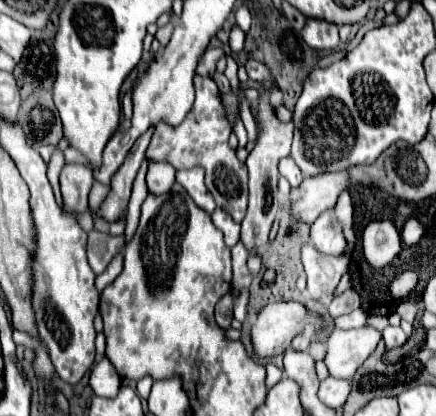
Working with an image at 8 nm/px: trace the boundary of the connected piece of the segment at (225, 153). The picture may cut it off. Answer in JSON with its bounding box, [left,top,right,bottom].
[146,78,248,220]

